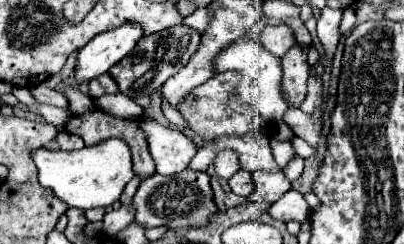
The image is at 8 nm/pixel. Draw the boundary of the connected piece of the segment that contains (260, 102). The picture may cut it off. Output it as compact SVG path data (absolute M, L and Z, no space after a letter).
M238 42L238 44L232 44L228 50L224 50L224 54L220 54L220 60L216 60L216 70L218 72L226 72L226 70L232 70L232 68L240 70L242 74L248 74L254 80L252 104L260 112L260 116L268 122L280 122L286 108L288 108L286 102L280 96L280 80L282 80L280 58L274 56L274 54L268 54L260 44Z

